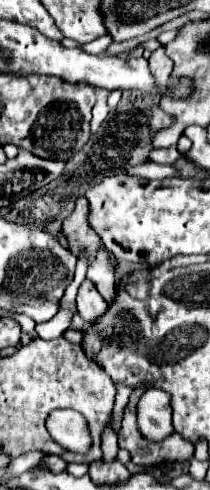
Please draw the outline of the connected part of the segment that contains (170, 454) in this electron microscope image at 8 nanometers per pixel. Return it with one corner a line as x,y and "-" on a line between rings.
139,388
131,394
131,400
127,404
125,416
123,416
123,426
119,432
119,448
129,450
131,462
137,466
157,466
161,462
183,462
193,458
193,444
185,442
181,436
171,434
165,438
165,442
147,442
139,434
137,426
137,400
145,388

